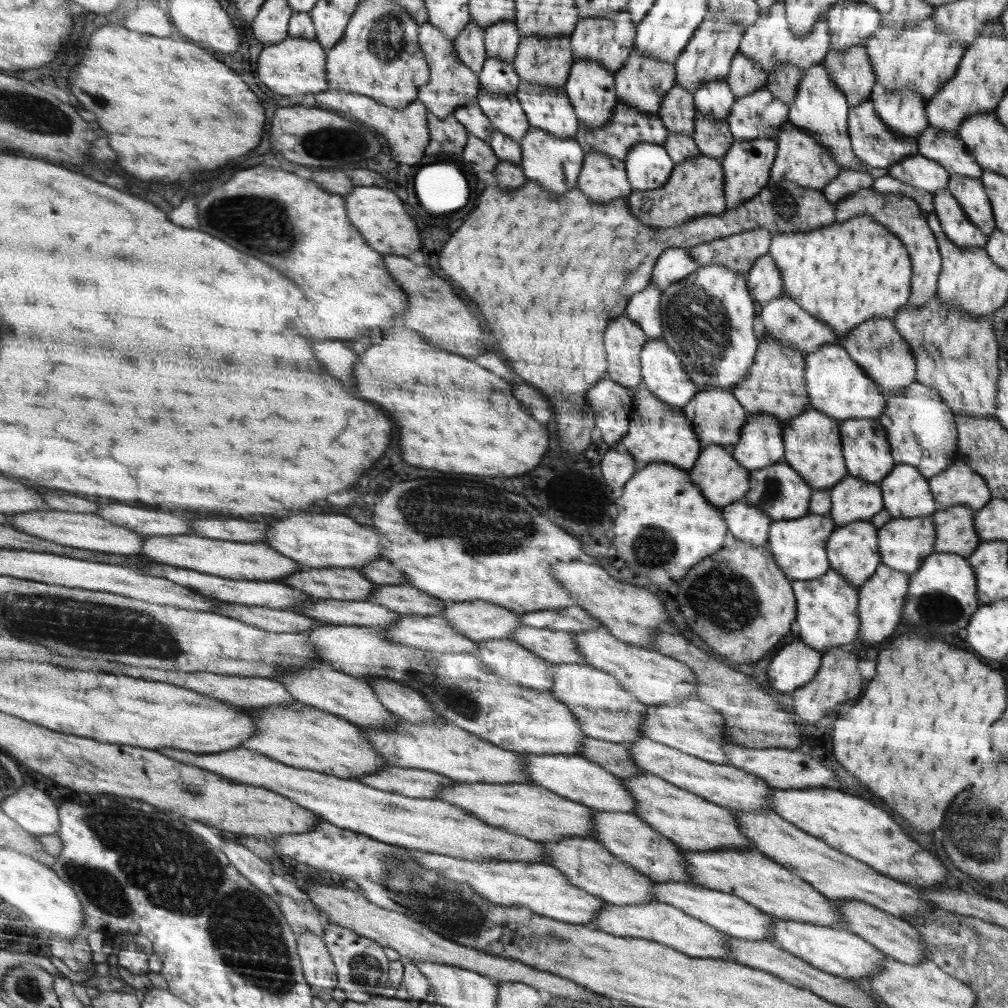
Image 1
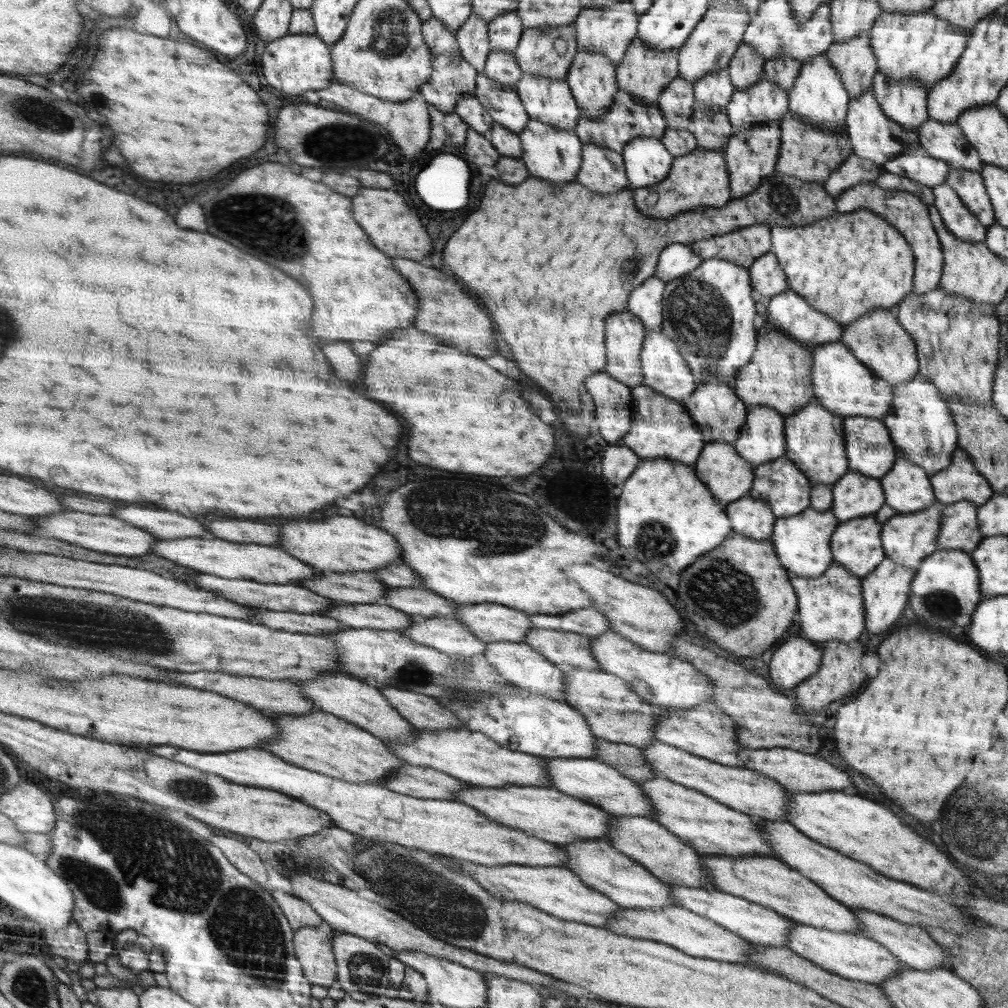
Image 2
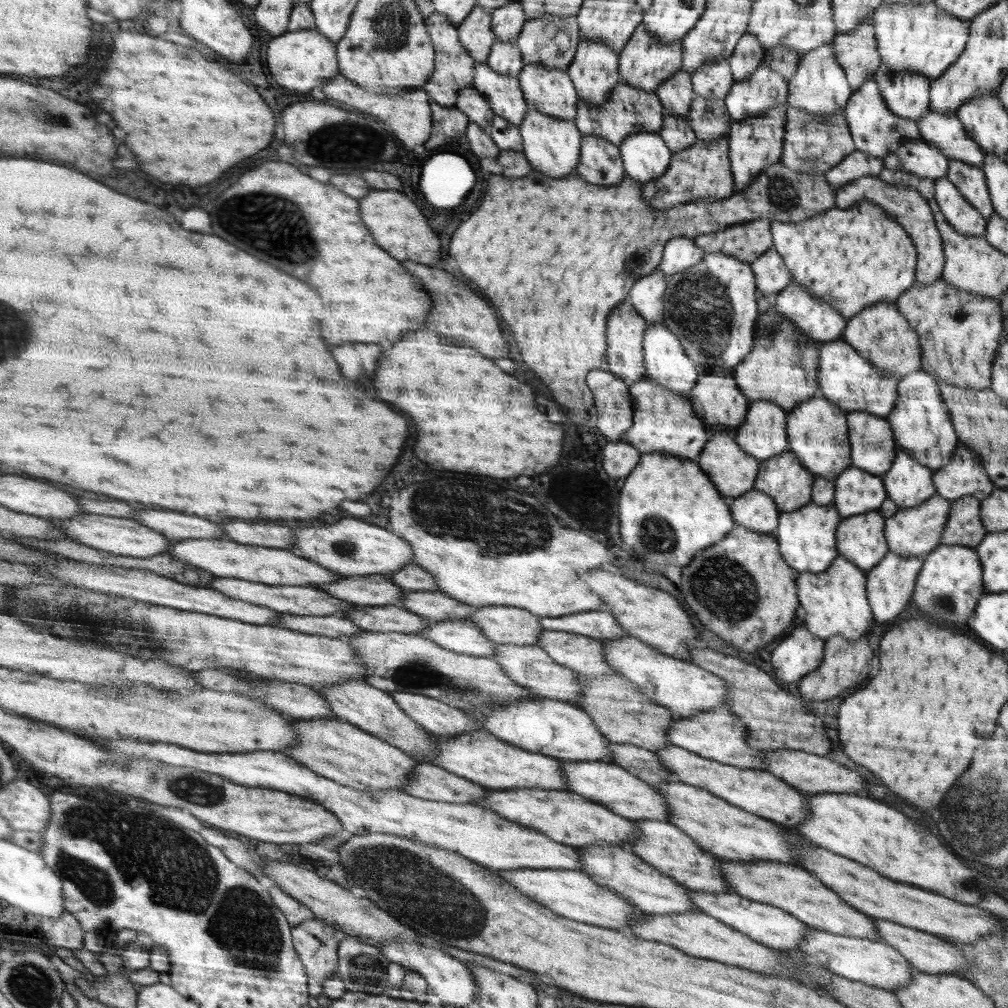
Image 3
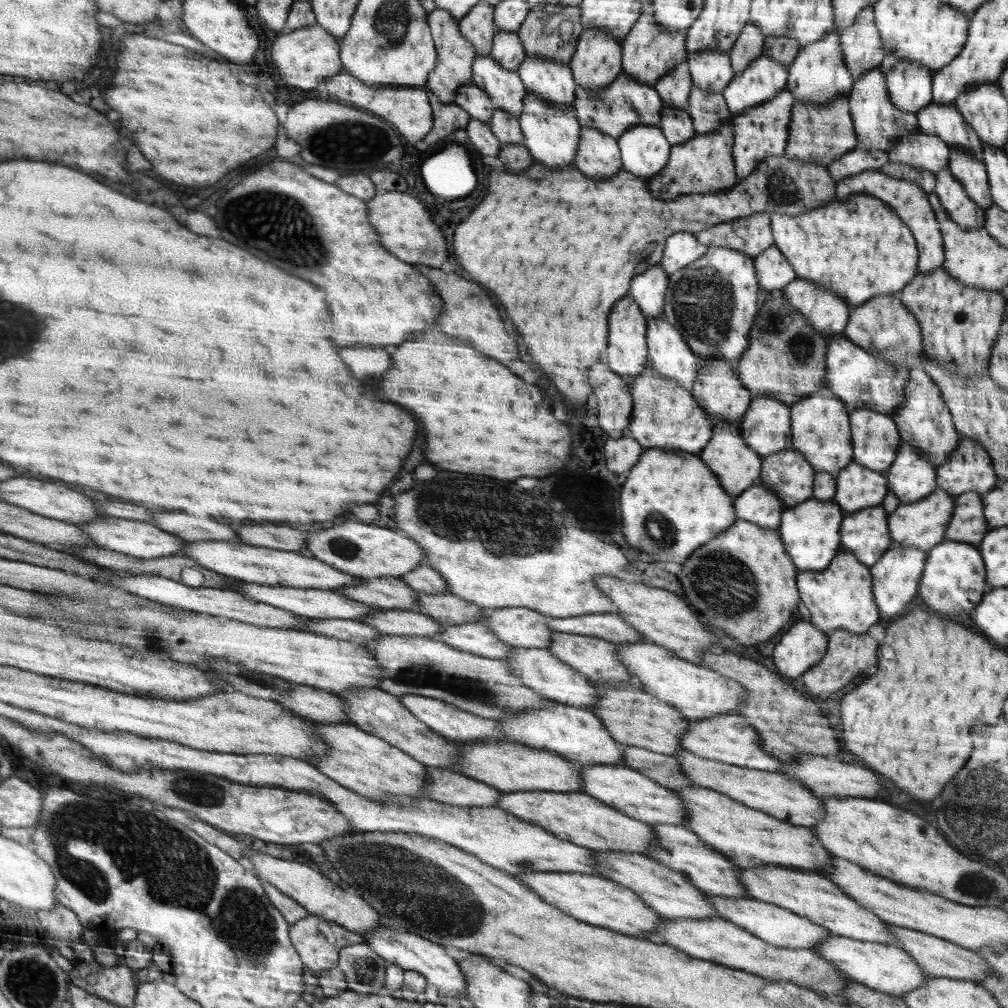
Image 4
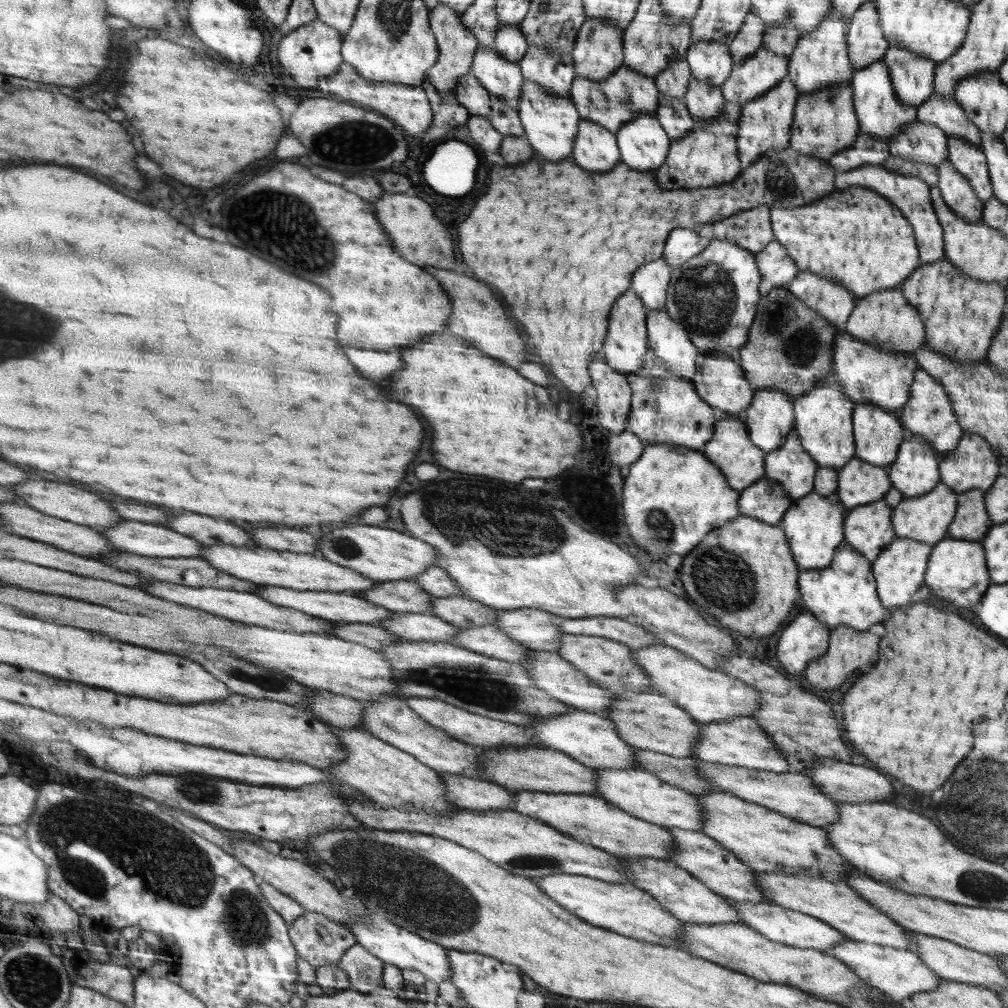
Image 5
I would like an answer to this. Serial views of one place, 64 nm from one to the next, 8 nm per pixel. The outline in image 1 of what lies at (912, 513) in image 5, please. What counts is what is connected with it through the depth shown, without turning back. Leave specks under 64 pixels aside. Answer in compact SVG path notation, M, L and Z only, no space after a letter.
M933 515L927 517L890 519L879 529L879 550L882 554L882 565L912 575L921 568L926 557L934 552L937 531Z

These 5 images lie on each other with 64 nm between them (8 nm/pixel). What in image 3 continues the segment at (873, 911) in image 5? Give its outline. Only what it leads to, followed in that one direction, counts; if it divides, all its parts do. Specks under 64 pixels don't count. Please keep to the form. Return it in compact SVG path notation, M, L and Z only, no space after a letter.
M721 859L721 869L727 883L731 886L730 893L741 895L743 898L756 902L770 903L772 906L780 907L816 929L854 938L880 940L879 930L875 927L871 919L872 916L859 911L849 902L842 900L834 890L800 866L774 860L742 863Z

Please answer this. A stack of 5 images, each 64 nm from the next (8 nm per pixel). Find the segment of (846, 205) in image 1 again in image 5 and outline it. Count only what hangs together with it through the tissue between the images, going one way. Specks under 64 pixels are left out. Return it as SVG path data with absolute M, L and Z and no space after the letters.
M864 164L864 166L854 168L850 172L836 173L836 182L838 182L836 184L838 190L844 190L848 186L866 186L870 190L878 190L878 194L902 210L902 214L909 220L916 234L922 266L940 262L941 258L945 256L943 228L934 212L934 208L932 208L930 186L927 185L924 179L918 178L916 175L904 175L886 170L883 165L870 166L870 164Z

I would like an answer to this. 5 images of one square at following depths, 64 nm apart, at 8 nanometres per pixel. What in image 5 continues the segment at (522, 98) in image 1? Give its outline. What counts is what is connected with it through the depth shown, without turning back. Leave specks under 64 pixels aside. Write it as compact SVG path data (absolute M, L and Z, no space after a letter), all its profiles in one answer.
M530 45L518 63L524 79L544 85L551 95L571 98L570 91L578 77L571 53L561 55L544 47Z

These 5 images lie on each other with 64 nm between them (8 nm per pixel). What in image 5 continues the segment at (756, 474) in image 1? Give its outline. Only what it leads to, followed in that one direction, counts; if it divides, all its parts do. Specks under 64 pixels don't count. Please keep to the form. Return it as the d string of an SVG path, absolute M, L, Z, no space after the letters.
M793 431L786 437L784 445L776 450L767 452L764 478L774 479L779 485L782 485L789 494L791 501L794 502L812 492L818 469L818 462L803 449L797 432Z

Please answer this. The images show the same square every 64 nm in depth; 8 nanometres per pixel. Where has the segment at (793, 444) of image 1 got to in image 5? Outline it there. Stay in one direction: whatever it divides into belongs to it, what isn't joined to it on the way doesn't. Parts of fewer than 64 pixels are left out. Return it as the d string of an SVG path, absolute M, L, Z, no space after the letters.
M831 372L817 387L803 393L794 401L797 432L803 449L816 462L818 468L830 467L839 470L856 456L856 438L853 434L853 400L843 391L837 376Z

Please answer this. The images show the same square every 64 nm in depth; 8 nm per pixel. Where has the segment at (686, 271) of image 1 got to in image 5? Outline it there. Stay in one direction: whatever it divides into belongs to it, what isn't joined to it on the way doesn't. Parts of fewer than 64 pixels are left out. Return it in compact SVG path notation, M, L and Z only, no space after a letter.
M690 227L674 229L666 241L663 257L672 270L679 269L683 262L699 255L708 246L709 241Z

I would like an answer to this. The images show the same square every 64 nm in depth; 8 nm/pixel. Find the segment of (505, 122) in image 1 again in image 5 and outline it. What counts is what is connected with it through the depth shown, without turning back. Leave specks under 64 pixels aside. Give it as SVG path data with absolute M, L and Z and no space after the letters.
M482 47L473 58L471 73L490 94L518 110L524 79L519 63L506 60L492 47Z

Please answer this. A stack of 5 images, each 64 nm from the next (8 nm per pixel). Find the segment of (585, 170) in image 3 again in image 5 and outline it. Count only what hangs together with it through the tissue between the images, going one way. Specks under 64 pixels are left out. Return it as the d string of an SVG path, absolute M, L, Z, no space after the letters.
M581 121L572 160L589 173L610 172L621 158L617 138L600 123Z

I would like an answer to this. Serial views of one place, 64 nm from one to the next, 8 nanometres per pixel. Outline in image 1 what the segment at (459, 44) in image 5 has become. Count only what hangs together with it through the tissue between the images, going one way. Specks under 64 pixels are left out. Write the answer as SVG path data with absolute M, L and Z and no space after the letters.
M428 21L420 24L419 45L422 46L429 63L429 81L420 87L417 100L421 100L438 118L452 115L467 102L477 102L480 92L479 76L461 61L453 40L450 40L442 29Z

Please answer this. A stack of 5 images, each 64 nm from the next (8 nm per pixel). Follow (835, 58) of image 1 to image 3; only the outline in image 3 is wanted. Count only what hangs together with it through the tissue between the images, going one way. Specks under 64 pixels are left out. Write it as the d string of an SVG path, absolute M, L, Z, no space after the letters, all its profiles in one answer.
M866 17L854 30L833 38L839 65L845 70L854 92L876 74L882 65L872 17Z

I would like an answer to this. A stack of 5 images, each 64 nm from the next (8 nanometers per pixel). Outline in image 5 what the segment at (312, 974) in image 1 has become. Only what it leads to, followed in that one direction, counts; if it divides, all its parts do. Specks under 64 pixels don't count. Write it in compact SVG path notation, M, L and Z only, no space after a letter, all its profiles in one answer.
M307 911L293 920L291 925L293 928L290 929L290 934L294 946L297 946L298 954L315 968L317 966L336 966L347 950L357 944L357 938L354 938L346 925L320 913Z

